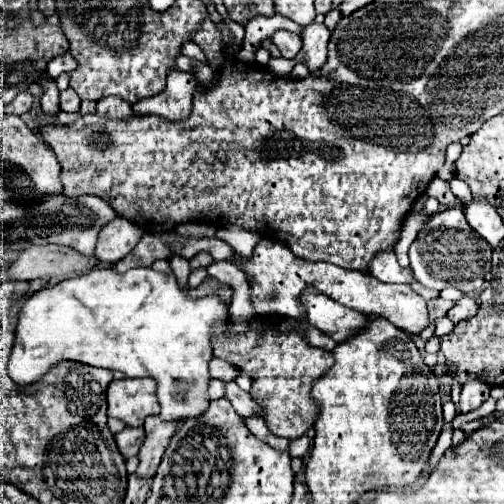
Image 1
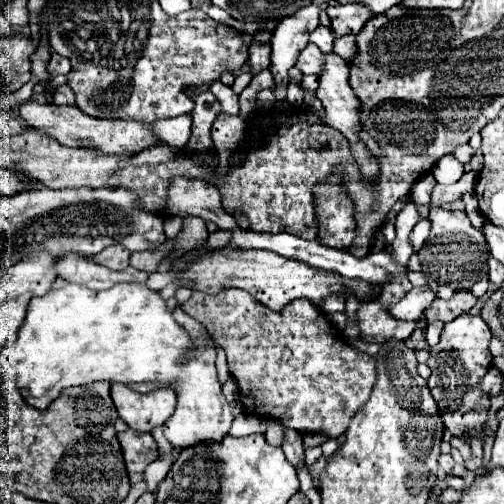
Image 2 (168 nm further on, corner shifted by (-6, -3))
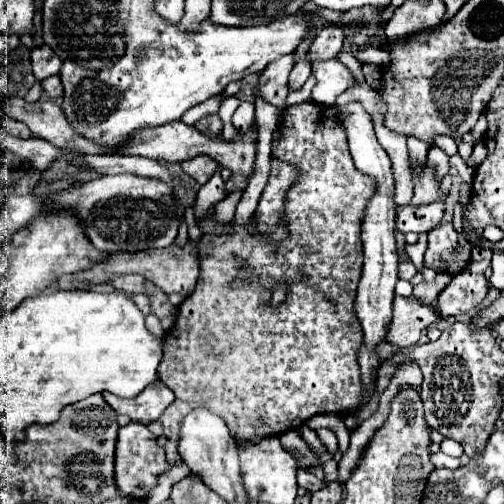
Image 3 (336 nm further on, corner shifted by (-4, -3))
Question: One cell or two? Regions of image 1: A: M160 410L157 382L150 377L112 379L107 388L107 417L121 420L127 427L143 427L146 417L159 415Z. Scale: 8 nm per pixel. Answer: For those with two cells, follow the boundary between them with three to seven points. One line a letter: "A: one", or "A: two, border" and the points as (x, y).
A: one

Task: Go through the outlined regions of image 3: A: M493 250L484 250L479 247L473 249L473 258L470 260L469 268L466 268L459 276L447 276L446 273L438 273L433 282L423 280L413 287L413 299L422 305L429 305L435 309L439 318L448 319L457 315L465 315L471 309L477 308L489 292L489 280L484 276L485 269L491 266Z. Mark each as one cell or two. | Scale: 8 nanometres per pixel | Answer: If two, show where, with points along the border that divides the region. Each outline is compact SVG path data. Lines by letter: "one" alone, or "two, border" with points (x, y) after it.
A: two, border (452, 277), (434, 299), (432, 306)

